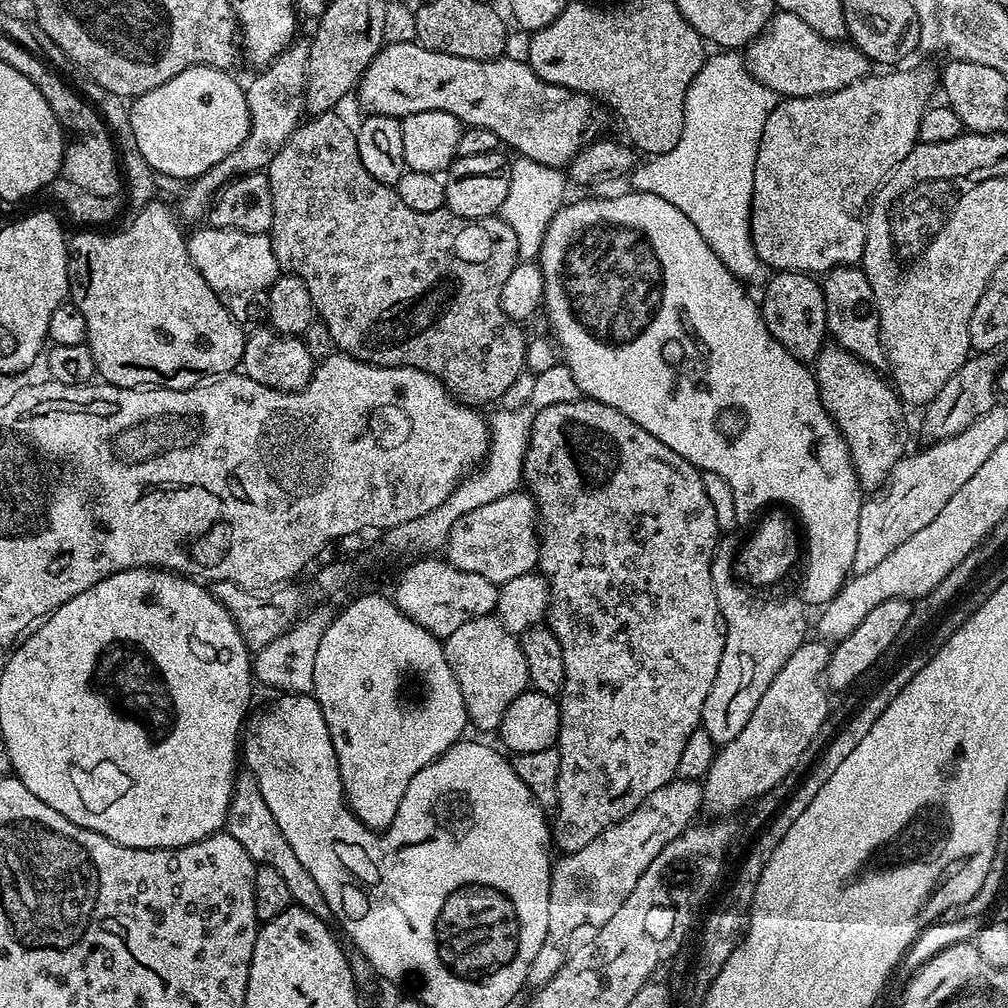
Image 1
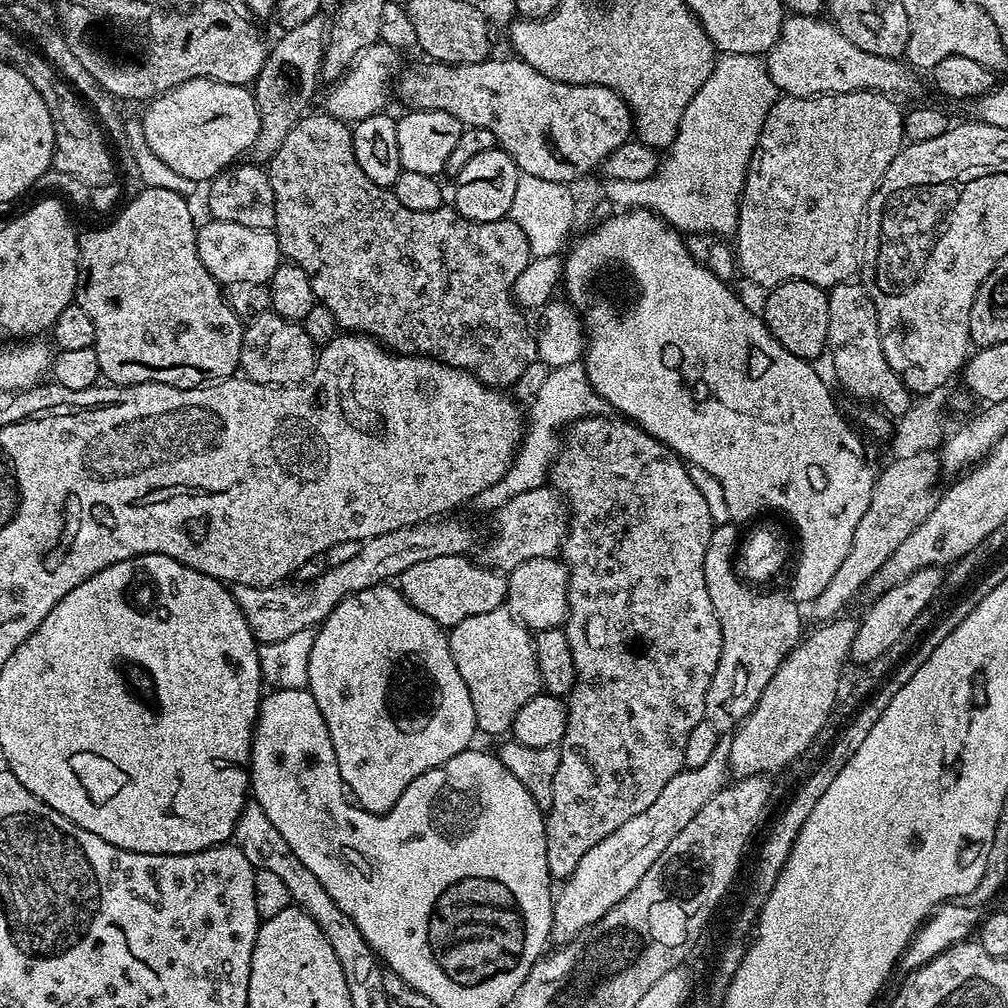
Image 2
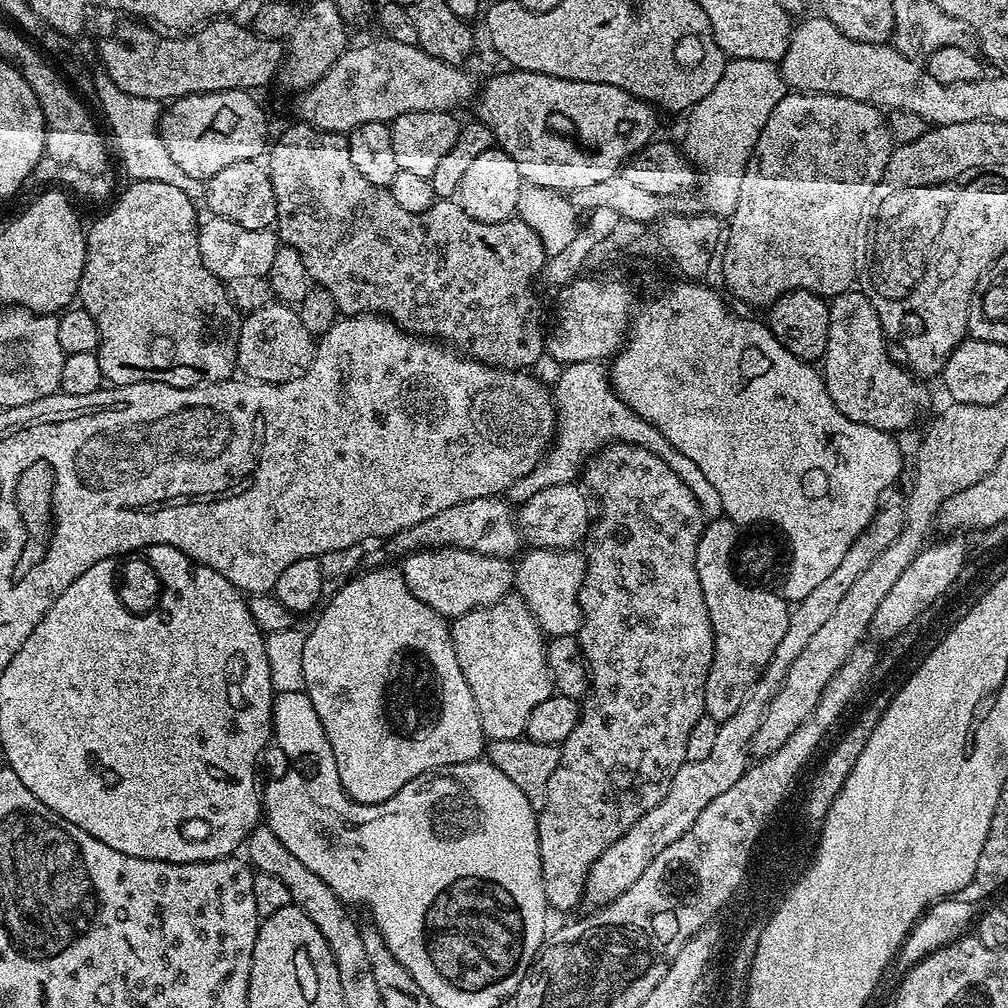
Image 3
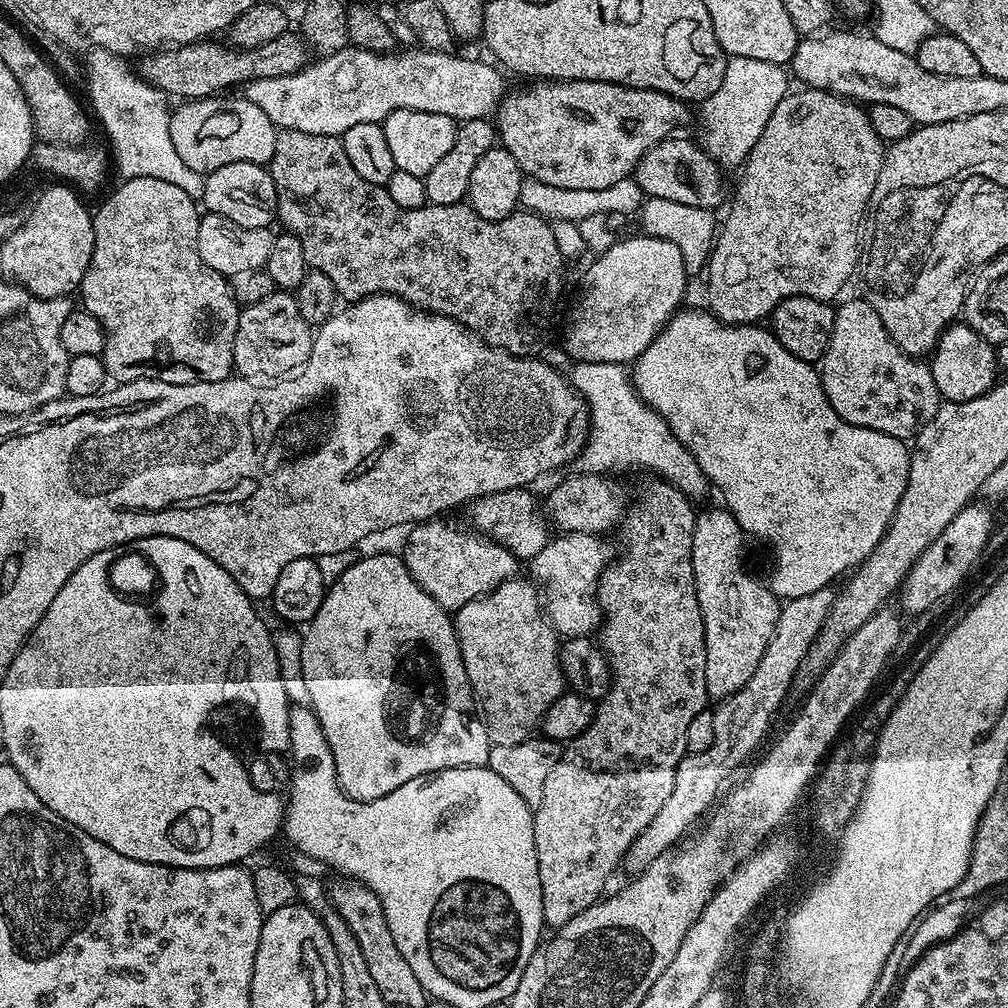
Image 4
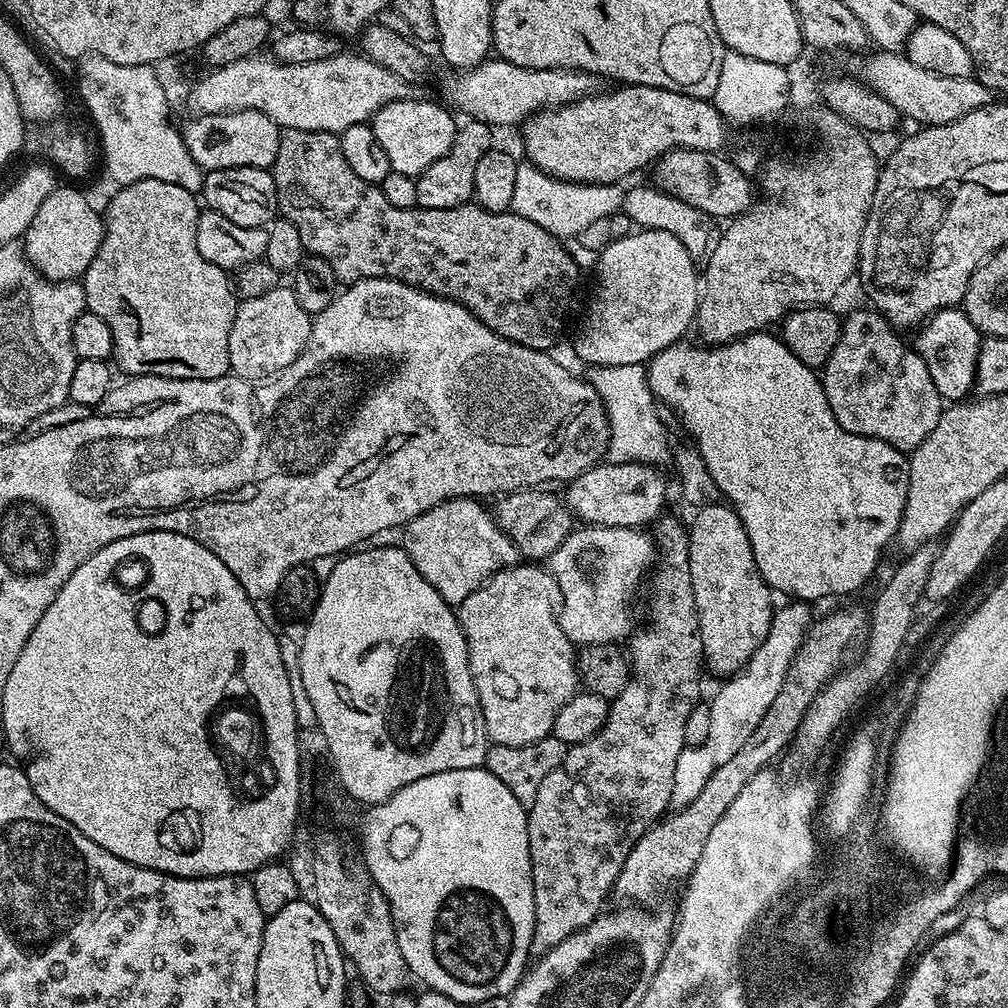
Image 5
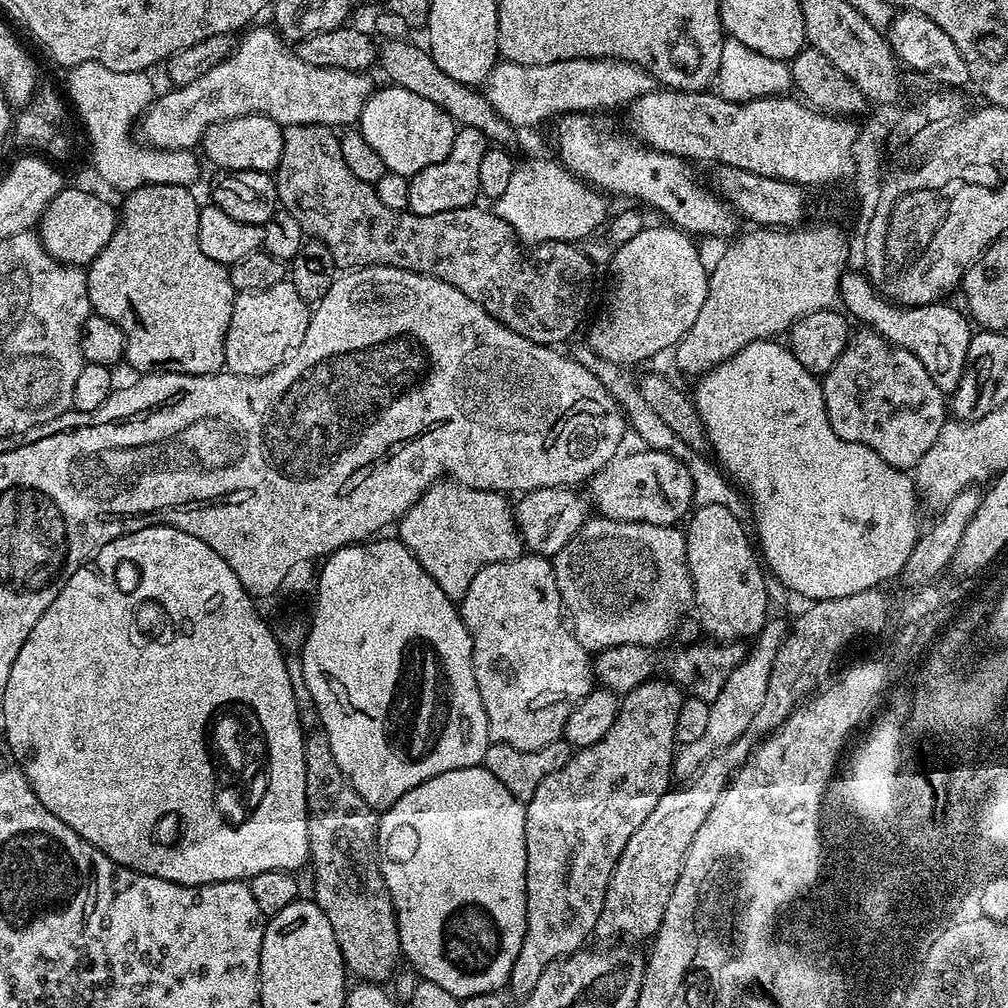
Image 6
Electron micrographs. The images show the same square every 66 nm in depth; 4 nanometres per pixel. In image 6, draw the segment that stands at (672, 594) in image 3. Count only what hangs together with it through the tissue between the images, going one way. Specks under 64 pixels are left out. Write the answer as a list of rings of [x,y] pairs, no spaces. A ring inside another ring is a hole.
[[[649,682],[638,686],[634,691],[629,692],[627,696],[623,697],[620,701],[618,718],[614,722],[614,726],[610,726],[610,730],[606,730],[606,738],[594,742],[594,746],[586,746],[585,748],[573,751],[570,762],[566,762],[566,766],[562,770],[550,774],[550,778],[545,778],[538,785],[538,790],[534,790],[534,798],[526,801],[524,817],[526,818],[526,908],[528,910],[528,933],[522,942],[522,950],[518,950],[518,962],[514,962],[514,970],[510,974],[506,985],[507,991],[512,991],[516,998],[530,995],[538,986],[538,978],[542,978],[542,972],[556,960],[563,960],[566,956],[573,956],[574,953],[581,951],[587,945],[584,943],[587,942],[588,936],[590,940],[590,937],[595,933],[596,923],[602,914],[604,895],[606,894],[606,886],[610,882],[610,874],[614,874],[614,866],[618,862],[618,858],[622,858],[622,850],[626,850],[626,842],[630,842],[630,838],[634,835],[634,830],[638,830],[638,826],[642,826],[642,822],[646,822],[646,818],[650,818],[651,812],[654,811],[654,806],[658,806],[658,800],[670,791],[670,785],[673,783],[671,780],[674,779],[672,761],[674,753],[678,748],[676,743],[678,712],[682,710],[686,696],[677,685],[671,682],[664,682],[665,684],[656,683]]]

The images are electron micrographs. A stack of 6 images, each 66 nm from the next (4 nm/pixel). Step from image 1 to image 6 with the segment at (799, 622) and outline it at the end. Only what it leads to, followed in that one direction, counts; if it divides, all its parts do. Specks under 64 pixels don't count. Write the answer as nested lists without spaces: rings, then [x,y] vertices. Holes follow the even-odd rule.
[[[726,506],[697,507],[687,517],[687,524],[688,528],[683,529],[683,534],[686,538],[688,572],[692,575],[694,612],[700,615],[699,627],[703,631],[705,628],[712,635],[709,637],[716,642],[740,642],[745,639],[743,636],[749,636],[749,638],[759,636],[770,619],[768,584],[764,581],[766,572],[762,567],[761,557],[750,539],[749,529],[747,532],[743,528],[742,520],[735,517],[734,514],[730,514],[730,511],[726,510]]]

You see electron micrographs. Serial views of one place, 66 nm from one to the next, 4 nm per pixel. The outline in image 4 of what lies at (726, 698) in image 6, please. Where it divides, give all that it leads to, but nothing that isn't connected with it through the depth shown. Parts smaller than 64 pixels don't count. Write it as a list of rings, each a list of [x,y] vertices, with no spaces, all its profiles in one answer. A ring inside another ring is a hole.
[[[826,587],[814,590],[814,594],[802,594],[802,598],[789,600],[781,607],[776,629],[766,646],[766,654],[762,654],[762,662],[758,662],[758,670],[750,682],[742,686],[742,690],[729,696],[715,709],[714,742],[710,750],[684,757],[676,771],[670,798],[662,802],[662,810],[658,810],[654,822],[650,822],[650,826],[646,826],[644,833],[628,848],[622,859],[624,868],[628,867],[632,874],[639,874],[649,868],[659,856],[663,856],[677,843],[675,840],[698,816],[703,817],[713,807],[721,795],[720,787],[751,758],[752,751],[767,734],[768,727],[772,724],[772,715],[783,706],[784,699],[792,688],[792,679],[796,672],[798,676],[801,671],[808,647],[816,641],[816,635],[832,613],[832,603],[835,601],[836,592],[831,587]]]

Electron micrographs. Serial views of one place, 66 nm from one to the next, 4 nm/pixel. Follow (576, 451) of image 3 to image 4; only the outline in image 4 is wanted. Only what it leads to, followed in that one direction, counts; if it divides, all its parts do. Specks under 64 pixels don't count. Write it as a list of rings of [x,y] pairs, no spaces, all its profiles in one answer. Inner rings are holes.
[[[614,362],[577,363],[575,367],[572,376],[570,372],[570,383],[588,404],[590,423],[588,440],[580,455],[572,461],[571,471],[582,476],[603,476],[611,473],[611,468],[624,468],[630,464],[634,468],[649,468],[650,471],[656,472],[652,474],[666,483],[674,485],[683,496],[693,502],[706,499],[708,492],[710,493],[710,485],[702,466],[698,466],[694,454],[690,454],[690,450],[686,450],[686,446],[682,446],[682,442],[678,442],[678,438],[670,430],[668,423],[638,395],[632,384],[629,369],[623,364]]]

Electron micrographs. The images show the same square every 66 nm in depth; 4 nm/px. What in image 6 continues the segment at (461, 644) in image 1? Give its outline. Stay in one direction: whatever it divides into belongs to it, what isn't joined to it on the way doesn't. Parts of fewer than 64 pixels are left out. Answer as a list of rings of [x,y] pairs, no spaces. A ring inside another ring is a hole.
[[[522,554],[513,560],[482,566],[458,607],[472,639],[474,678],[486,710],[489,741],[529,752],[561,739],[574,706],[582,703],[594,687],[594,660],[578,642],[566,619],[551,559]]]

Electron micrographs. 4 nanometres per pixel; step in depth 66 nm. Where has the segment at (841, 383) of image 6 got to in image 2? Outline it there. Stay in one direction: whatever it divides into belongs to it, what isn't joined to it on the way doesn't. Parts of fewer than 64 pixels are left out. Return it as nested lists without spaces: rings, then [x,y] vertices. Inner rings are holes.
[[[863,283],[835,284],[828,292],[830,326],[828,327],[827,355],[832,355],[832,368],[836,376],[856,396],[869,400],[869,405],[883,410],[889,417],[899,418],[911,407],[914,396],[894,374],[890,362],[882,354],[876,307],[864,289]]]

